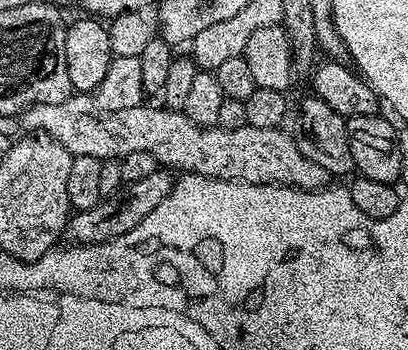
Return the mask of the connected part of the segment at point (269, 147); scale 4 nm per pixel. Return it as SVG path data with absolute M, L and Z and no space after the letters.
M72 94L63 104L34 104L21 113L20 121L27 133L41 134L60 142L73 157L88 155L100 161L116 160L136 154L136 150L144 150L167 169L179 168L179 173L207 176L213 180L279 184L281 188L302 188L311 194L331 183L330 172L304 158L293 135L282 128L202 128L181 110L146 107L101 112L89 95Z

